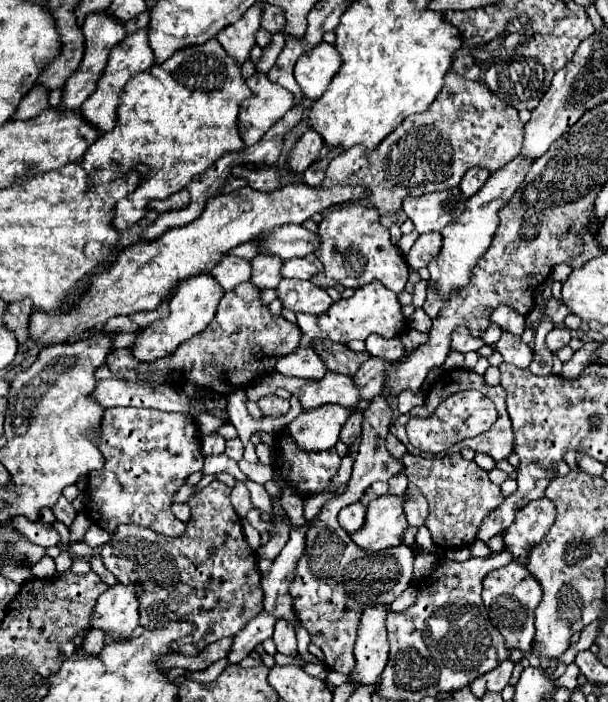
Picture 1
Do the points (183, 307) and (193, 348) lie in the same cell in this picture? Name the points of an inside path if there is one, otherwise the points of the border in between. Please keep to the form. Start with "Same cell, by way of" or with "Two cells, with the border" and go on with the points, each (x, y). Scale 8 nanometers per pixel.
Two cells, with the border (140, 360), (150, 362), (167, 357), (181, 344), (188, 341), (188, 339), (191, 339), (198, 333), (203, 333), (204, 329), (211, 325), (225, 292)

